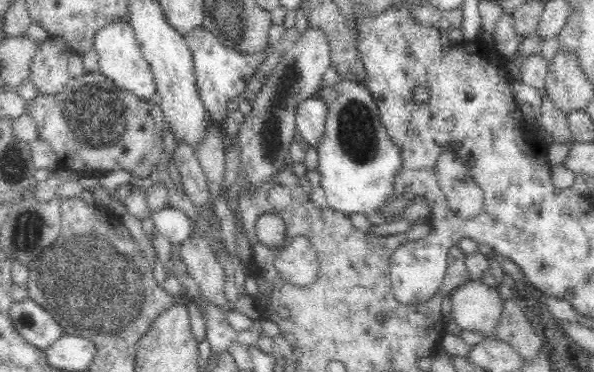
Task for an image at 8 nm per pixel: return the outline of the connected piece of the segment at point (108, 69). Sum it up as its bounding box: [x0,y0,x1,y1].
[93,18,156,100]

